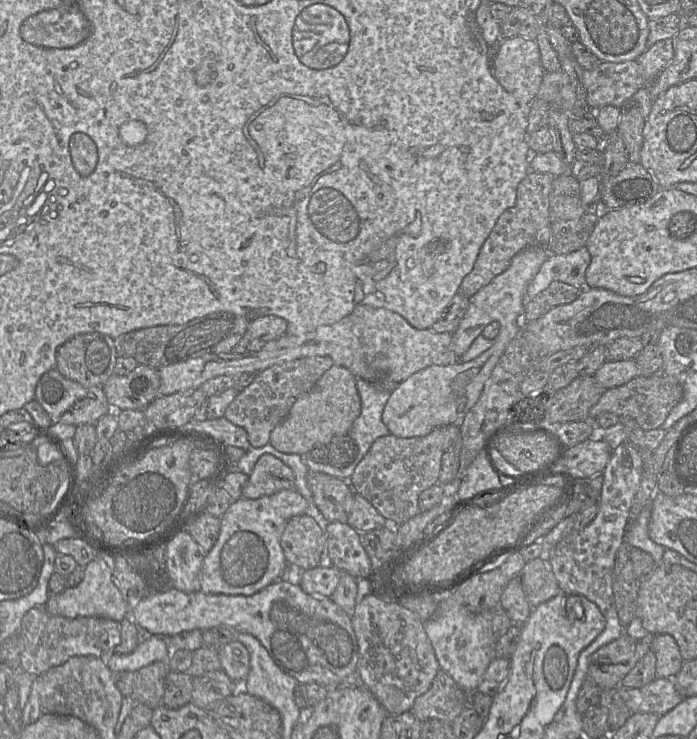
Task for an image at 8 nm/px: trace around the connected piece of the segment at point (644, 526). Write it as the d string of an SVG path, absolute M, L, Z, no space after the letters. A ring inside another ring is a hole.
M651 505L645 506L636 521L626 530L626 541L635 548L650 554L656 564L663 559L665 547L655 543L649 536L649 521L651 518Z

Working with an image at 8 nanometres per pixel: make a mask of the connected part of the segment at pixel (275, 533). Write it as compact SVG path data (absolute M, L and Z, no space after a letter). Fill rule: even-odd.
M296 489L281 490L257 499L240 498L233 501L220 518L219 537L213 548L205 554L201 569L201 588L205 594L251 596L280 580L288 563L280 544L287 522L294 516L311 516L311 504Z

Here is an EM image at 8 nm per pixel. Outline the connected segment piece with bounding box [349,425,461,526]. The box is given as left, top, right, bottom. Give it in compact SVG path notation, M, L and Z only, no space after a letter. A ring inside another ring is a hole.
M456 425L442 426L422 437L399 438L392 434L379 437L356 466L349 484L385 519L400 526L420 513L420 494L438 483L442 456L459 438L461 431Z

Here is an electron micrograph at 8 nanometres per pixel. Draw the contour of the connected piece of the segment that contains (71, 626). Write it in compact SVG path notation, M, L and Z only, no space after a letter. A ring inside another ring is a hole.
M35 606L25 614L19 633L23 641L20 670L35 677L72 657L106 658L121 642L120 624L114 620L102 617L68 619L50 614L45 606Z

